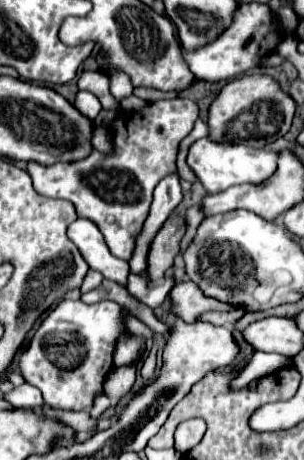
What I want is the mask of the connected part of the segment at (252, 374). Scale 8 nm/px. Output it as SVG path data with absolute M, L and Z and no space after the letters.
M254 352L252 360L250 360L250 366L246 366L246 368L230 382L230 386L232 386L234 390L240 390L240 388L244 388L250 380L254 380L254 378L258 378L258 376L264 376L264 374L268 374L268 372L270 372L270 374L276 372L284 360L286 360L286 358L280 356L280 354Z

